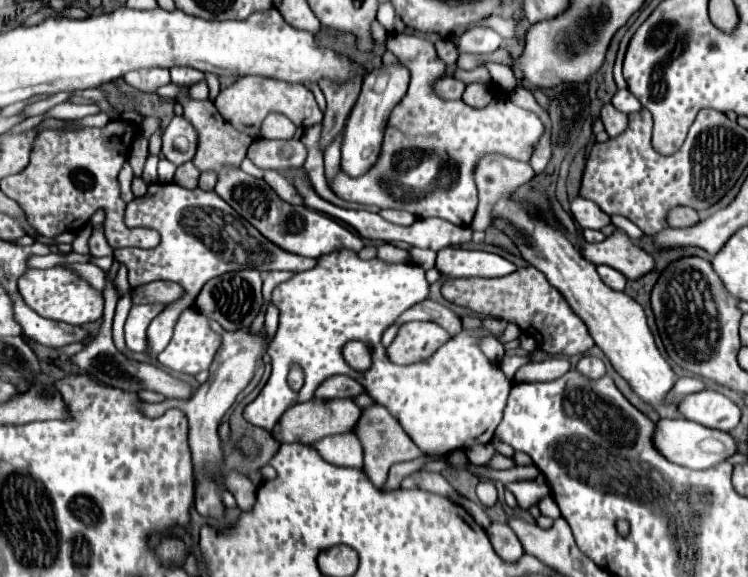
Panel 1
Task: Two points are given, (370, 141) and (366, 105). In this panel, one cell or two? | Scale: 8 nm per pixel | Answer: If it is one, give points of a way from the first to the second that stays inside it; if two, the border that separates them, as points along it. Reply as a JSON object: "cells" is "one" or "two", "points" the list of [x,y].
{"cells":"one","points":[[368,123]]}

